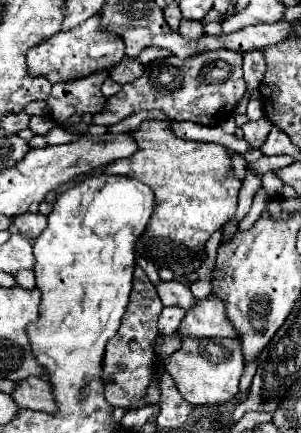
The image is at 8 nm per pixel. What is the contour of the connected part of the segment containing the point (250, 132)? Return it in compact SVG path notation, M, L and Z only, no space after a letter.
M260 118L260 120L256 120L256 122L248 122L248 124L242 126L244 140L246 140L252 148L256 148L256 150L260 150L260 146L266 142L270 130L272 130L272 124L270 124L266 118Z

